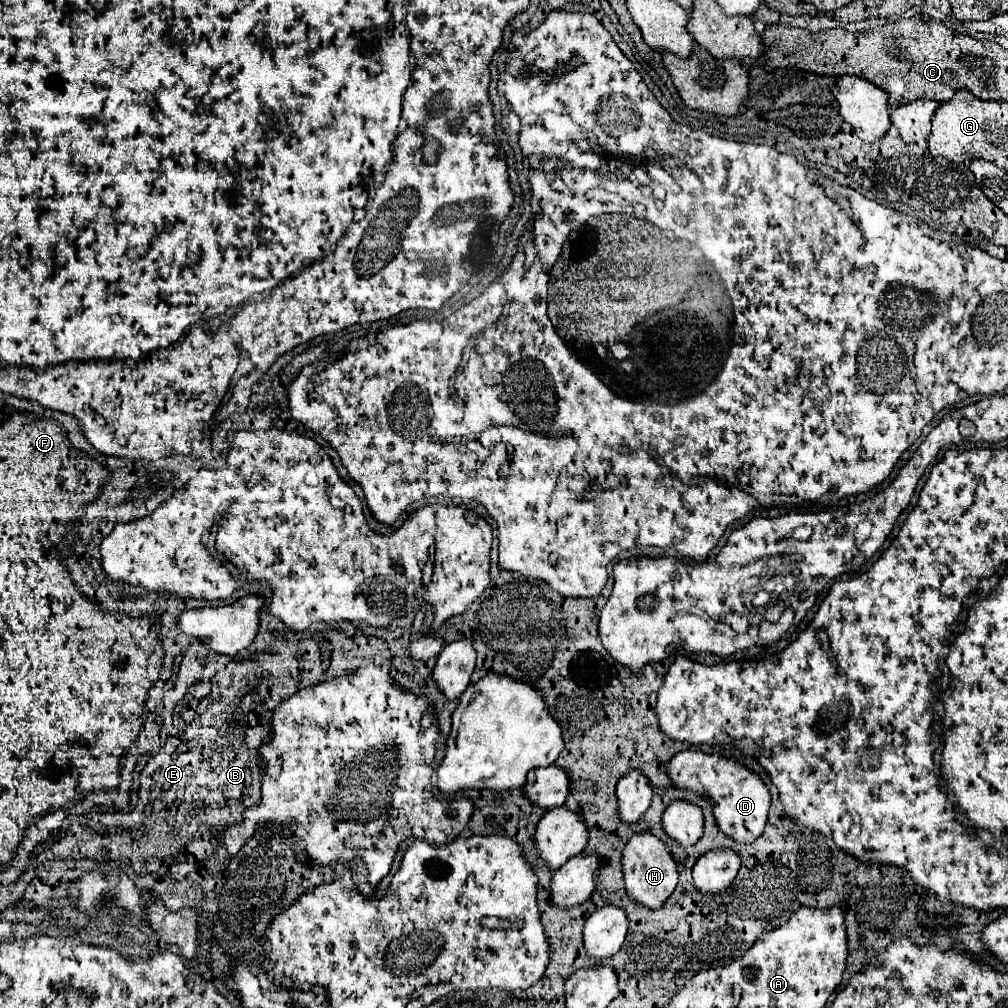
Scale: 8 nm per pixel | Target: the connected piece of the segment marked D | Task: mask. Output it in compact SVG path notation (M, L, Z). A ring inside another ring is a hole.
M689 749L673 755L669 763L665 763L665 771L675 787L711 799L713 817L723 835L731 837L735 843L753 843L761 837L771 805L769 789L753 771L743 767L739 761Z

